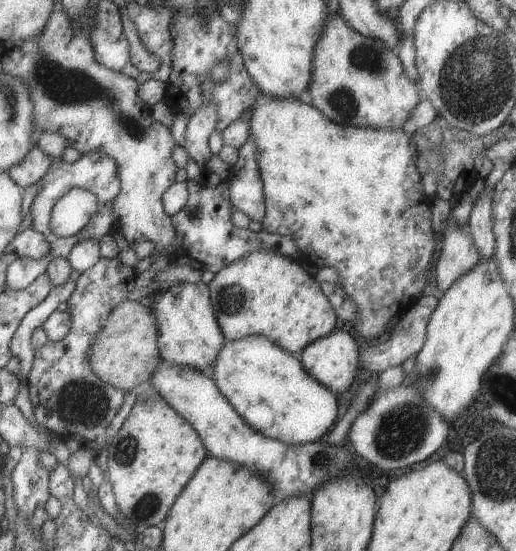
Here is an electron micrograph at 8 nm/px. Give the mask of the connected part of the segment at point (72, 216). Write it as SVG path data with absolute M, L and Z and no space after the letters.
M70 190L55 203L49 231L57 237L70 238L82 231L97 210L97 198L85 190Z

